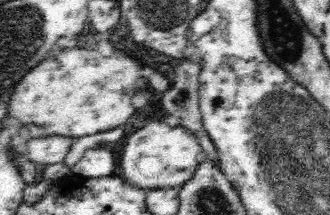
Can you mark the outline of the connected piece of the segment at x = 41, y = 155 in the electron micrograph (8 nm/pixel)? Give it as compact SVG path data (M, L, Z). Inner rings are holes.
M61 135L33 139L33 143L29 141L29 147L27 147L27 158L38 166L55 165L55 163L60 163L71 151L73 143L75 143L73 137L69 139L69 137L61 137Z

